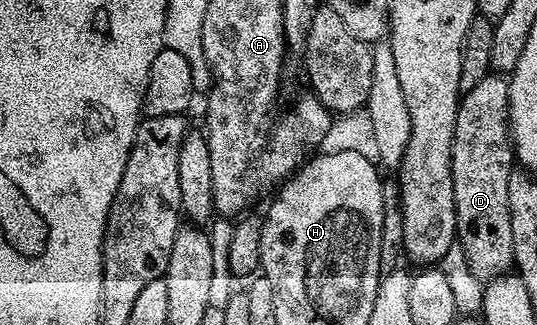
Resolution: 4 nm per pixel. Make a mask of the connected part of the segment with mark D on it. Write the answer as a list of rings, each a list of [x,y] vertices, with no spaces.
[[[489,74],[478,82],[474,90],[465,93],[460,101],[460,108],[456,111],[456,137],[452,140],[452,185],[454,186],[456,202],[456,234],[459,248],[464,254],[464,264],[468,272],[476,280],[491,282],[509,275],[513,271],[514,246],[512,245],[513,231],[510,227],[510,174],[514,171],[514,152],[511,147],[510,129],[508,126],[508,80],[496,74]]]

